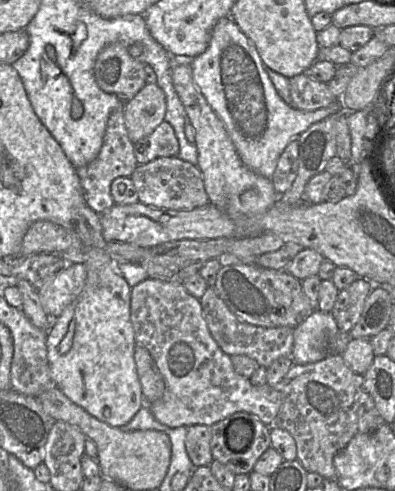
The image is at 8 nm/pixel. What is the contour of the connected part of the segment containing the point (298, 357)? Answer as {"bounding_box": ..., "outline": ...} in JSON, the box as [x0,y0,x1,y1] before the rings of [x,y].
{"bounding_box":[291,310,338,364],"outline":[[[314,310],[293,330],[291,358],[296,364],[321,361],[334,351],[338,326],[331,312]]]}

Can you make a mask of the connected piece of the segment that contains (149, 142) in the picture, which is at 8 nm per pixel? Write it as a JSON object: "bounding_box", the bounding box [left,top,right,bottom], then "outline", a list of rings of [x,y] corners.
{"bounding_box":[134,121,179,165],"outline":[[[165,121],[151,134],[134,143],[134,155],[139,165],[160,157],[175,157],[178,152],[179,144],[174,129]]]}

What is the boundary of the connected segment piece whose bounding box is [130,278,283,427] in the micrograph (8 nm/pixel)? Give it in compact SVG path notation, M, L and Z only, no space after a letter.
M147 278L133 286L130 294L130 321L135 332L135 345L148 350L165 381L163 396L148 404L160 423L169 427L189 427L196 424L211 427L236 412L247 412L256 415L267 426L272 425L283 402L280 389L267 383L254 386L250 378L235 371L230 356L221 350L211 336L199 299L190 295L182 284Z

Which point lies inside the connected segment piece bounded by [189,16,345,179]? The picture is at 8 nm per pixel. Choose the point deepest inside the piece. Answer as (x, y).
(230, 74)

